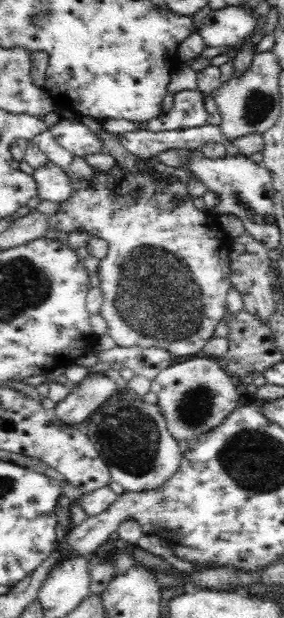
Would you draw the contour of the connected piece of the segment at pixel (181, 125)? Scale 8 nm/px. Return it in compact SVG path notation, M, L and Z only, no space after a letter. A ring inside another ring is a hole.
M181 90L175 94L171 111L163 113L160 118L146 122L137 122L136 130L152 132L198 128L208 124L208 109L202 91Z

